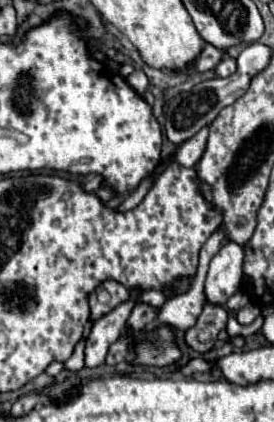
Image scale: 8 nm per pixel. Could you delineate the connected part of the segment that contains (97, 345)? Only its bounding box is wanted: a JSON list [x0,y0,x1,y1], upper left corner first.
[86,292,138,368]

